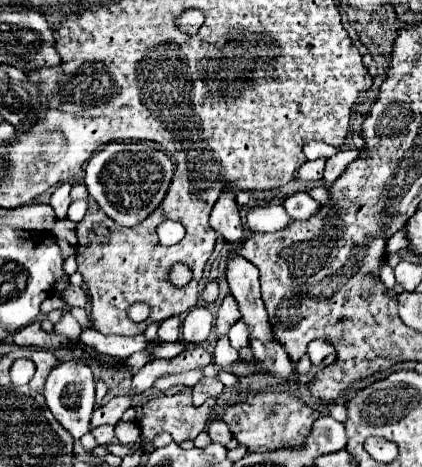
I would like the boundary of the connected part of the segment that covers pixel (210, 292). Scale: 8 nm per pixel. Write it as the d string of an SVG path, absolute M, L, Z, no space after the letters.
M209 282L209 284L205 286L203 294L201 294L201 300L203 300L205 304L213 304L213 302L217 300L217 296L219 296L219 284L217 284L217 282Z

